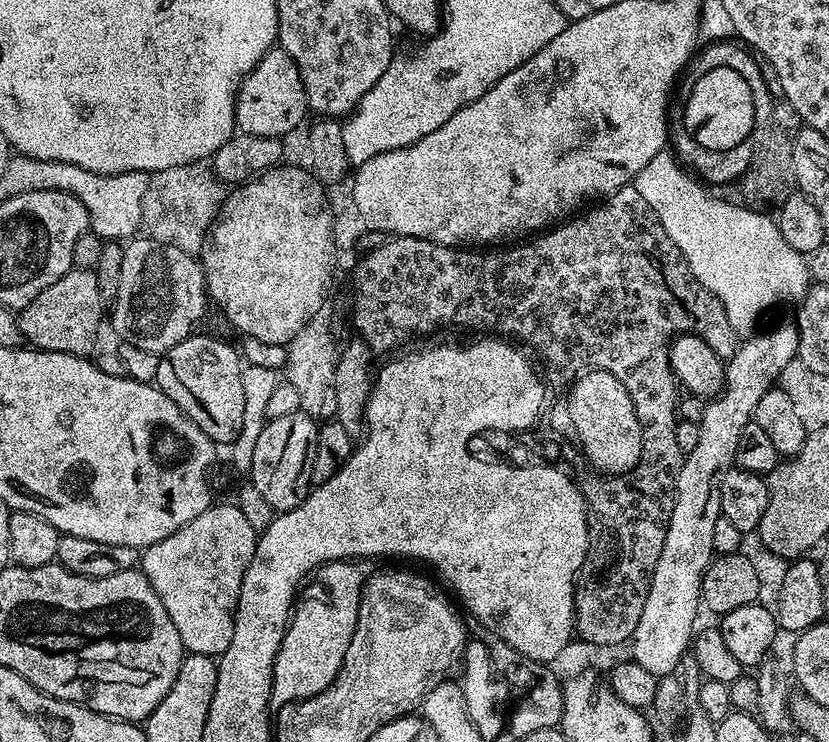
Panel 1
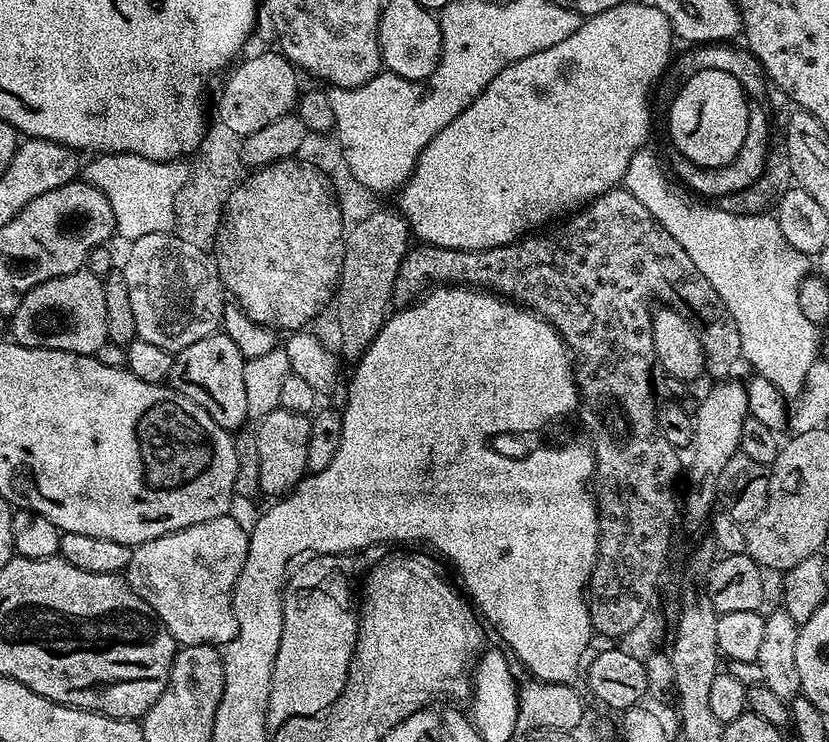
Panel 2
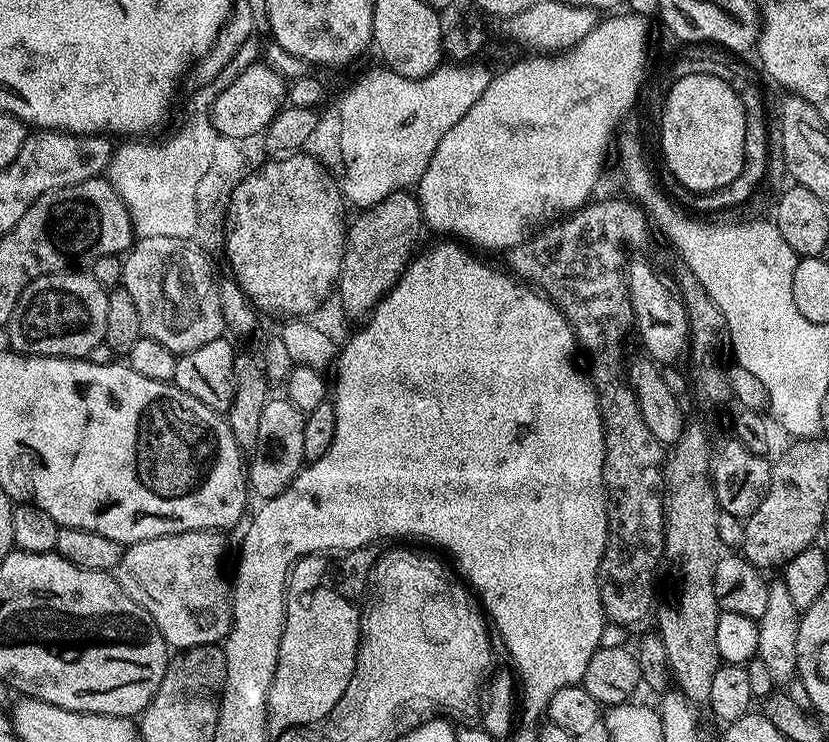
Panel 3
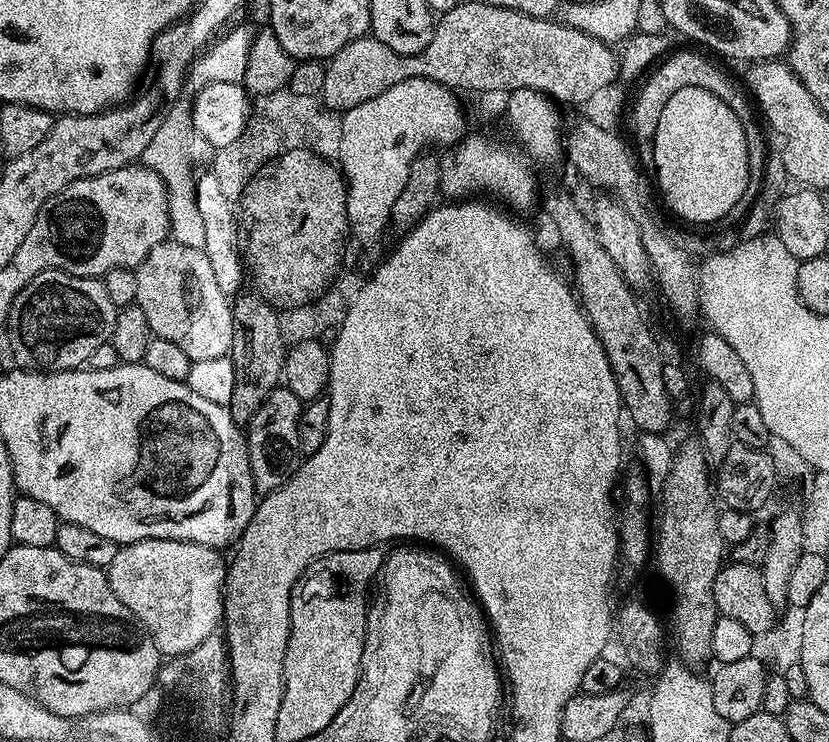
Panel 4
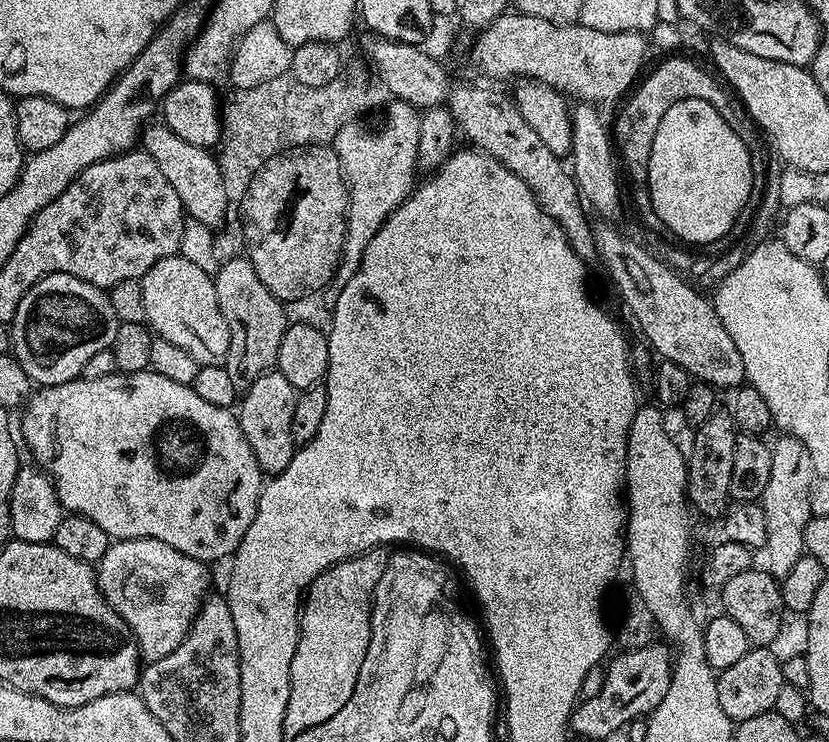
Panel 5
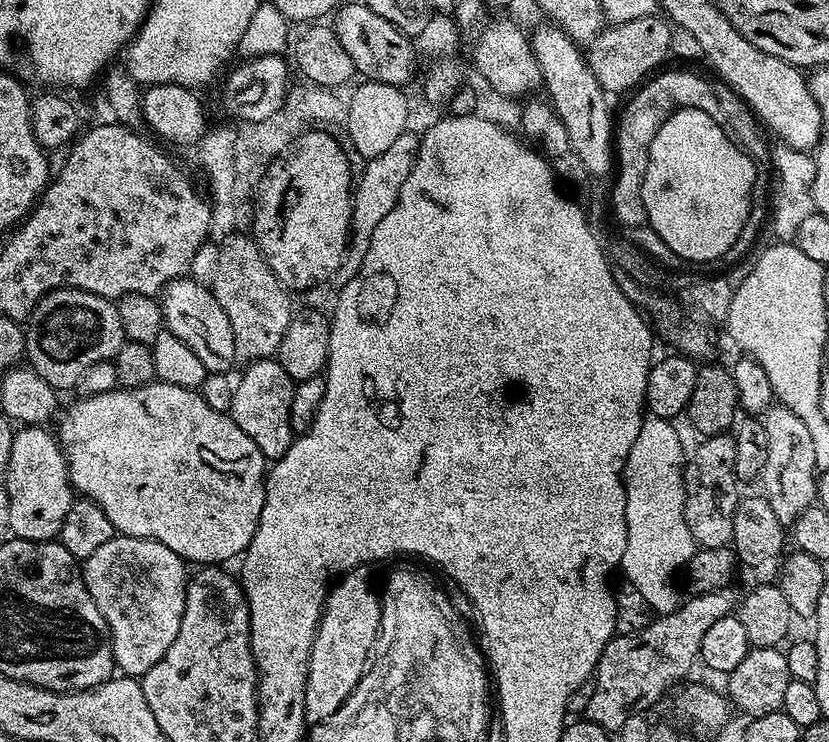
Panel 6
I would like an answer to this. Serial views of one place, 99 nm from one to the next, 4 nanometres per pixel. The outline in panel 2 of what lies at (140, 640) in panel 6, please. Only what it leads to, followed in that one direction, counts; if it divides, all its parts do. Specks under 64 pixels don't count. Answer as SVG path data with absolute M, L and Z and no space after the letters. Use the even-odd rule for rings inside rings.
M229 514L210 518L210 522L191 524L189 528L168 532L132 548L132 557L126 569L128 585L152 607L152 613L163 622L166 630L170 630L177 645L227 646L236 637L236 615L232 595L238 582L238 574L242 574L242 566L246 566L249 529L243 528L234 516Z

